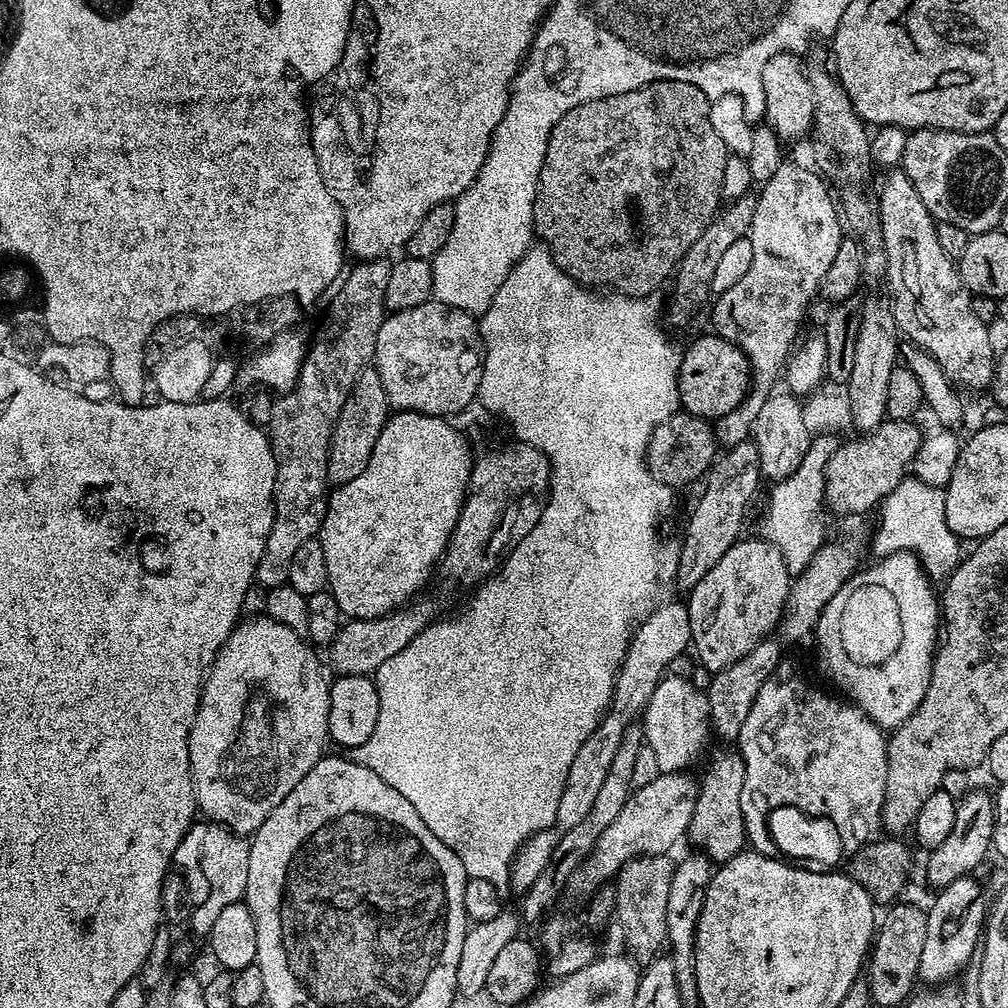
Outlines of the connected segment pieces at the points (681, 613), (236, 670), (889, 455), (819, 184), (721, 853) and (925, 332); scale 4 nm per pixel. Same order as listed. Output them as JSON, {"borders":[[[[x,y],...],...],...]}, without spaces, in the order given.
{"borders":[[[[683,599],[666,600],[639,621],[638,627],[632,633],[632,640],[628,643],[628,649],[624,651],[620,669],[616,672],[616,685],[612,691],[612,702],[608,705],[608,711],[600,719],[600,725],[586,738],[586,742],[578,746],[574,762],[570,762],[562,798],[558,798],[556,811],[555,827],[560,832],[568,832],[574,826],[578,826],[578,822],[582,822],[582,818],[586,818],[587,812],[594,807],[602,781],[610,770],[610,762],[613,761],[626,730],[641,717],[654,690],[664,679],[670,662],[685,655],[691,642],[690,614]]],[[[261,614],[241,619],[216,653],[212,667],[204,677],[200,705],[188,735],[196,806],[208,815],[205,817],[211,823],[241,834],[256,832],[274,806],[278,806],[278,802],[282,802],[282,798],[286,798],[286,794],[290,794],[325,755],[324,743],[330,740],[330,680],[324,677],[324,668],[315,651],[317,649],[301,633]]],[[[885,419],[872,432],[841,443],[824,471],[824,502],[840,516],[860,516],[875,509],[909,475],[918,454],[922,432],[910,420]]],[[[792,162],[784,163],[774,173],[774,178],[762,185],[756,196],[754,222],[747,234],[752,240],[752,261],[749,269],[730,290],[717,295],[711,305],[715,335],[742,349],[752,373],[752,382],[744,401],[733,412],[715,421],[716,439],[725,449],[733,448],[736,443],[751,437],[755,419],[760,415],[768,396],[777,391],[776,379],[781,379],[785,365],[794,351],[796,335],[800,332],[800,319],[803,318],[808,303],[814,298],[817,299],[822,278],[826,278],[826,270],[830,267],[830,262],[834,262],[834,254],[838,254],[842,239],[842,220],[838,215],[837,201],[833,193],[832,196],[828,193],[827,186],[829,187],[825,177],[819,171],[811,172],[810,169]]],[[[735,751],[720,756],[704,772],[704,777],[699,777],[700,792],[696,795],[694,814],[690,818],[687,839],[693,840],[695,847],[705,853],[713,862],[723,862],[734,858],[740,852],[745,851],[746,837],[744,835],[744,819],[742,818],[742,782],[744,781],[744,763]]],[[[903,170],[889,171],[884,185],[878,195],[878,207],[880,210],[880,225],[882,226],[882,238],[886,250],[886,262],[888,263],[888,275],[886,277],[887,295],[892,301],[892,313],[897,329],[909,336],[911,343],[922,352],[935,358],[938,366],[951,380],[957,389],[984,388],[987,389],[992,382],[992,370],[994,367],[994,348],[992,352],[992,336],[989,325],[974,314],[972,305],[973,295],[964,287],[960,277],[960,269],[957,261],[952,260],[946,250],[942,250],[938,243],[937,220],[926,210],[922,198],[918,198],[918,190],[914,190],[914,182]]]]}

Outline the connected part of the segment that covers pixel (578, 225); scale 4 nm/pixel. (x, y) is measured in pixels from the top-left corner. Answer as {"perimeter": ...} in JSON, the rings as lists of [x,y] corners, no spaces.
{"perimeter":[[[656,80],[653,84],[642,86],[638,90],[630,90],[626,94],[614,94],[606,98],[598,98],[594,102],[586,102],[574,106],[552,128],[546,146],[546,158],[542,162],[542,170],[538,178],[538,190],[534,198],[534,218],[532,226],[539,243],[547,248],[554,262],[570,278],[574,278],[585,286],[599,286],[611,290],[621,296],[650,296],[657,291],[656,287],[664,279],[675,273],[680,260],[698,242],[702,230],[710,226],[716,213],[722,207],[722,178],[725,165],[730,155],[726,142],[718,138],[714,126],[710,126],[710,97],[702,94],[698,86],[690,86],[690,82],[674,82],[673,80]]]}

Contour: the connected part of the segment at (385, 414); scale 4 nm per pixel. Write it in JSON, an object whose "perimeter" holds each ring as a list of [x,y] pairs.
{"perimeter":[[[369,366],[359,374],[346,402],[342,406],[342,414],[338,414],[338,422],[332,431],[332,441],[328,451],[328,482],[339,486],[358,478],[362,470],[366,470],[366,462],[370,462],[370,454],[374,454],[374,442],[378,442],[378,434],[382,434],[382,426],[390,415],[390,405],[383,389],[382,379],[375,367]]]}

